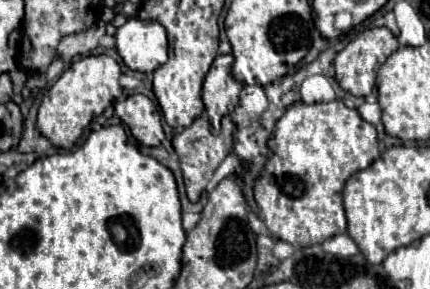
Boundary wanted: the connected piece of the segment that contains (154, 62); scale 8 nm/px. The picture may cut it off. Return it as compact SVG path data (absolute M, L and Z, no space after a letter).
M131 17L131 19L127 19L125 25L121 25L117 29L115 39L117 39L117 51L119 51L121 59L133 71L153 73L157 67L167 63L167 35L165 35L165 27L161 27L161 23L153 23L153 21L145 23L143 19Z

